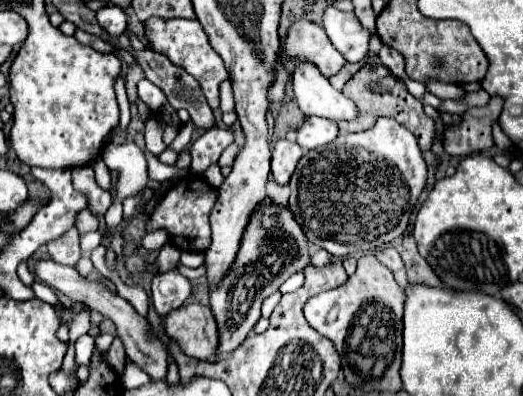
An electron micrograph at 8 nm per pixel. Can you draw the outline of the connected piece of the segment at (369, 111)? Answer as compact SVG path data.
M372 64L372 66L364 66L360 68L344 86L342 90L350 100L356 102L356 106L360 108L360 116L352 122L352 124L340 124L340 130L346 130L346 132L362 132L362 130L370 130L374 126L374 122L380 118L380 116L388 116L388 118L394 118L396 122L400 122L404 128L408 128L416 138L418 138L418 144L420 144L420 150L422 152L428 152L434 144L434 138L436 138L436 122L424 114L422 110L422 104L408 92L406 84L402 78L394 76L384 64Z

